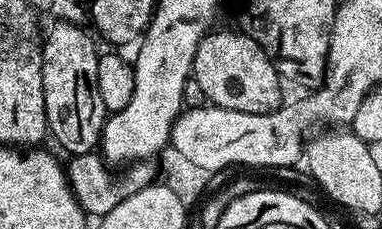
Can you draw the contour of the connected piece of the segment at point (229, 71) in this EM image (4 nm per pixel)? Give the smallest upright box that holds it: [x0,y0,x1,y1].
[193,29,284,115]

